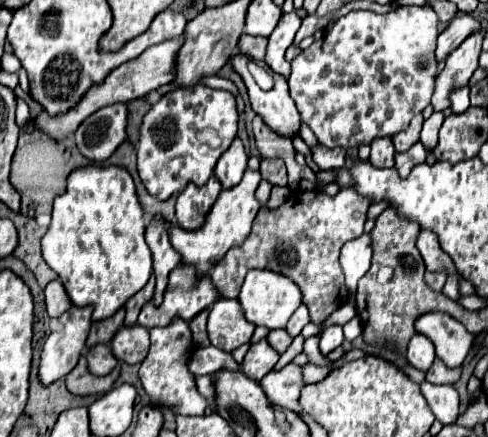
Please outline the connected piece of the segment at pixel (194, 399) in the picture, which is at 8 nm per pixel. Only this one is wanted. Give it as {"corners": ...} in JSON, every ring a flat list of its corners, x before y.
{"corners":[[175,319,171,327,157,327,151,329,151,349,141,363,139,369,139,379,143,383,145,393,155,401,163,403,173,409,177,415,203,415,207,409,207,399,199,395,195,389,195,379,187,369,187,363,193,355,193,341,191,341,191,331,189,325,182,319]]}

